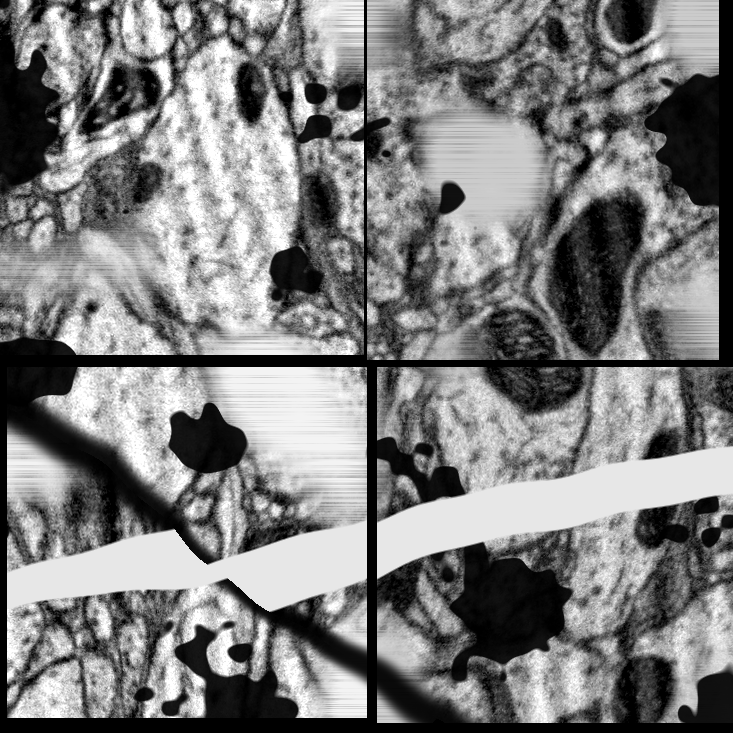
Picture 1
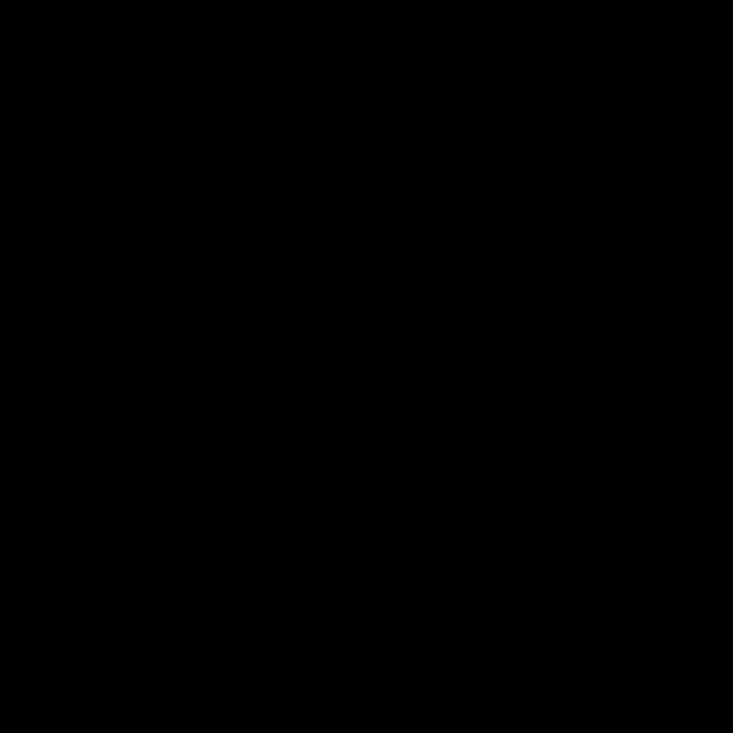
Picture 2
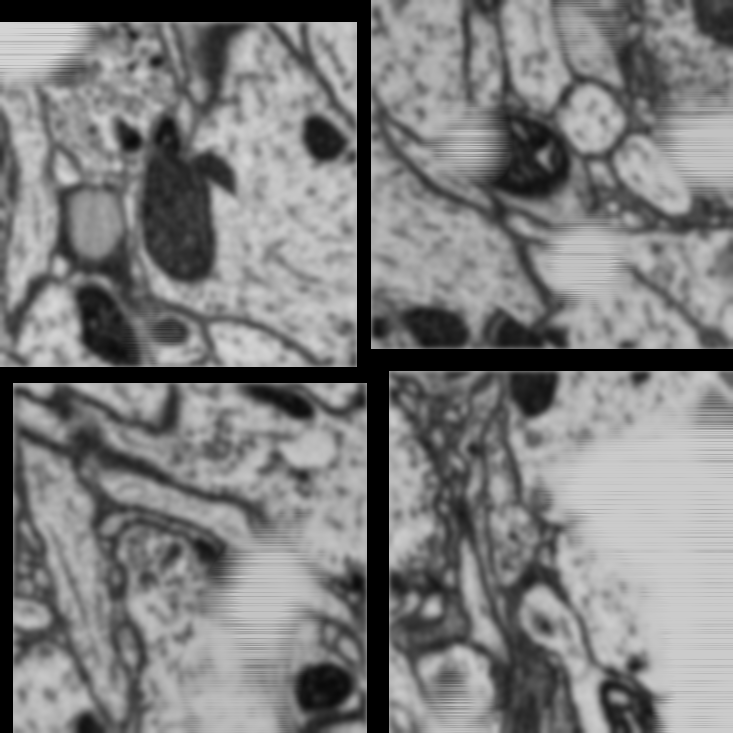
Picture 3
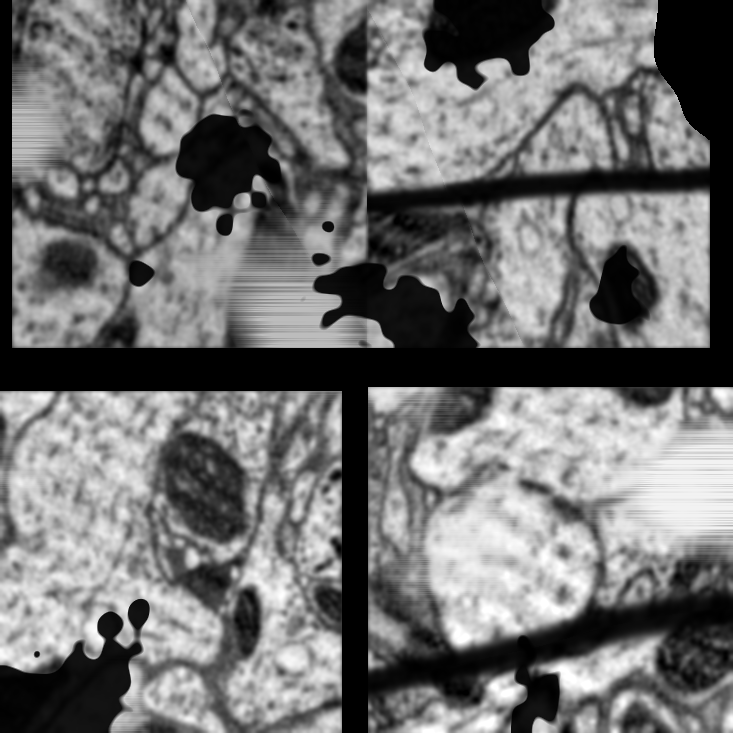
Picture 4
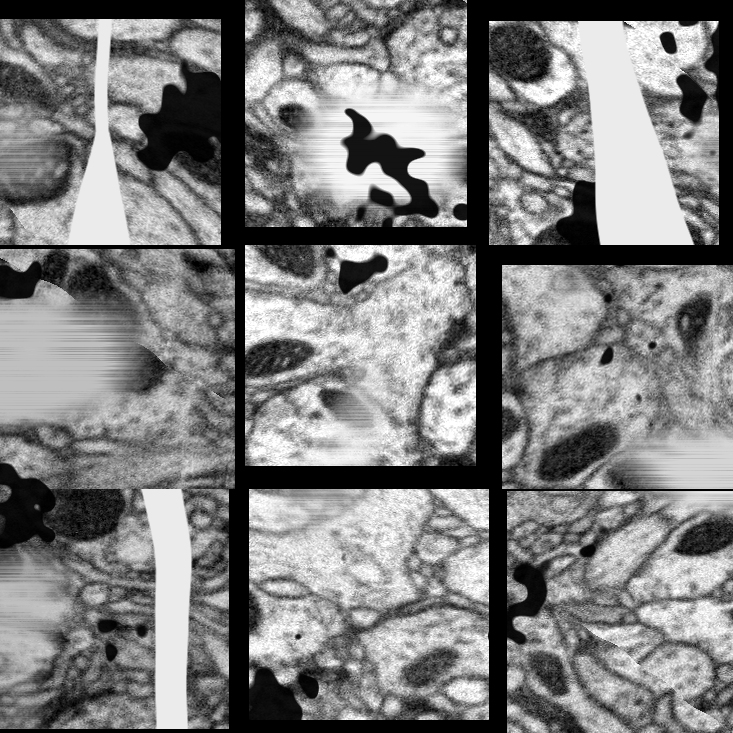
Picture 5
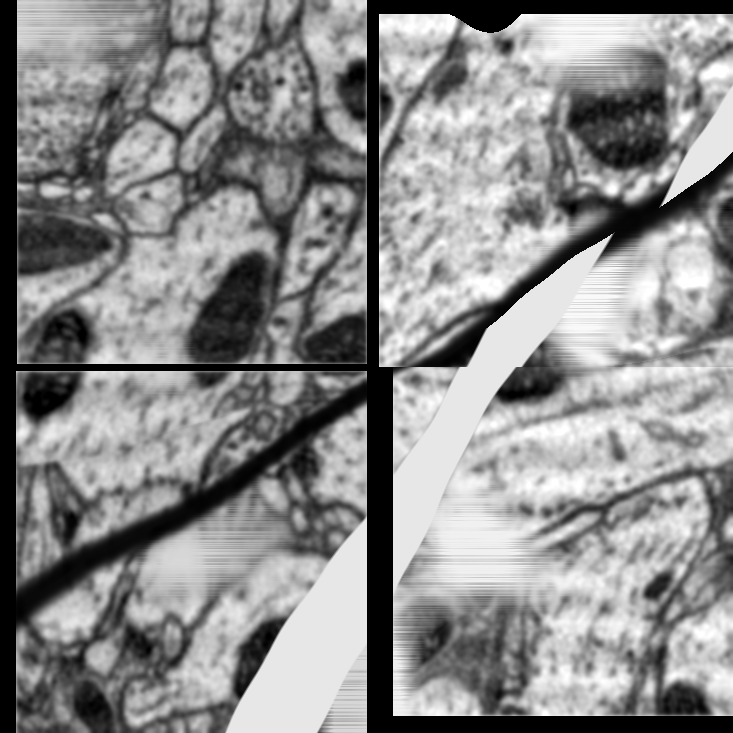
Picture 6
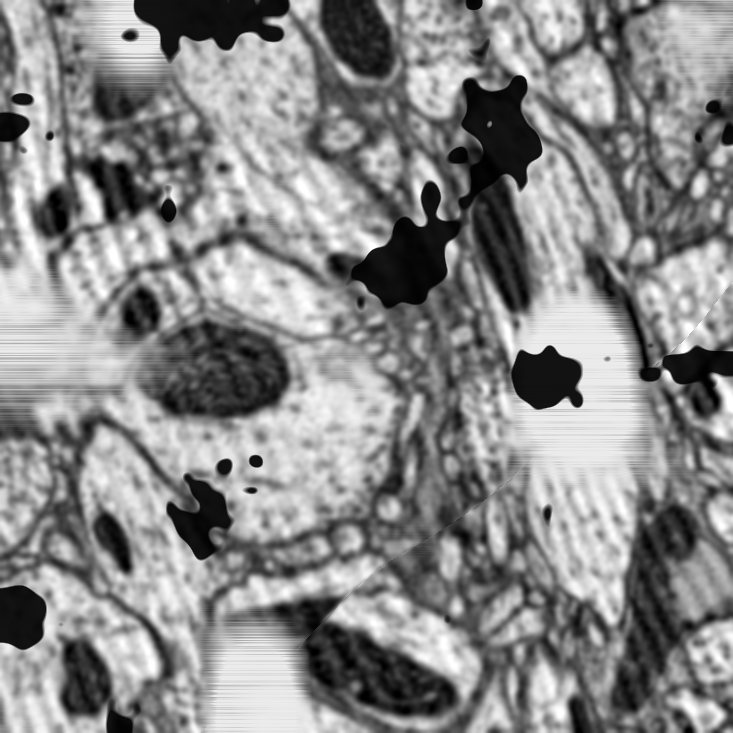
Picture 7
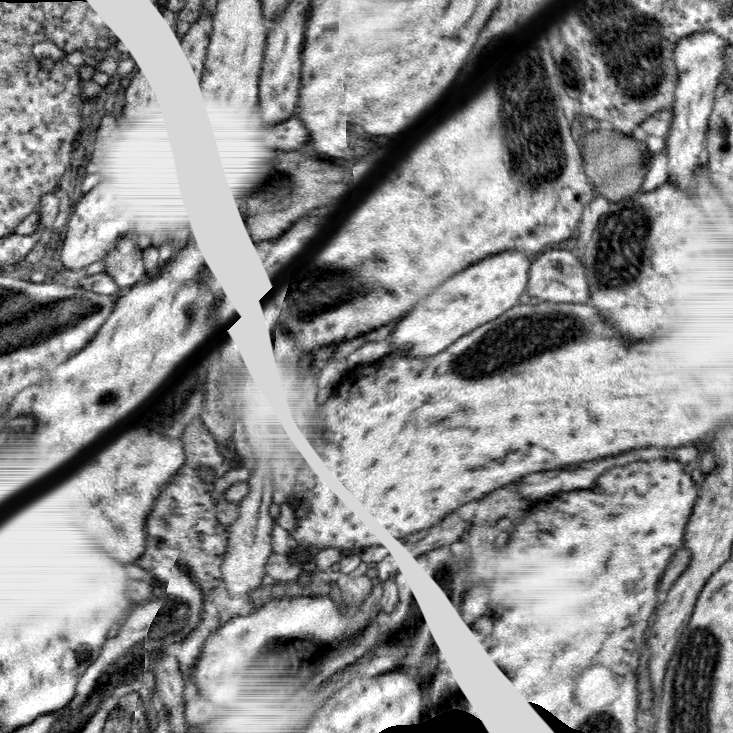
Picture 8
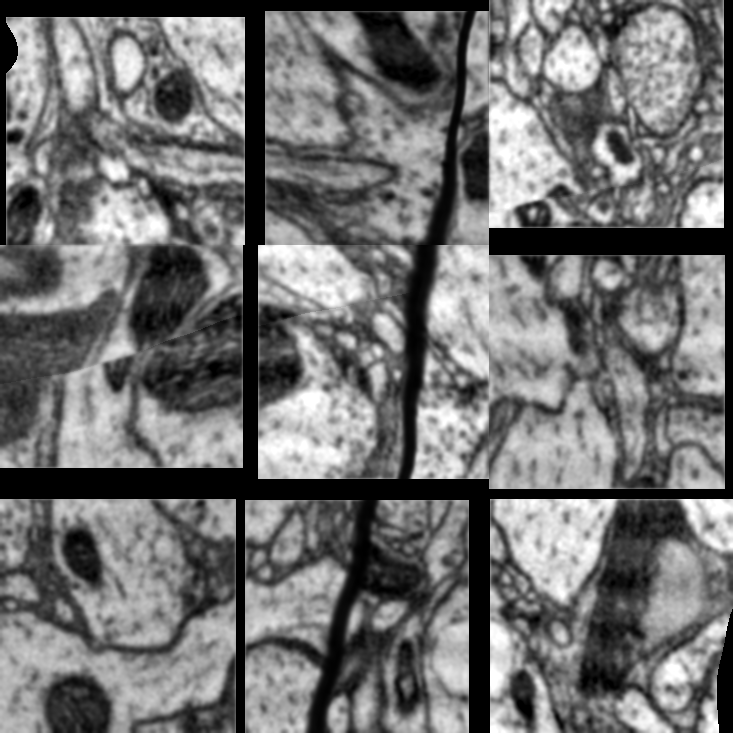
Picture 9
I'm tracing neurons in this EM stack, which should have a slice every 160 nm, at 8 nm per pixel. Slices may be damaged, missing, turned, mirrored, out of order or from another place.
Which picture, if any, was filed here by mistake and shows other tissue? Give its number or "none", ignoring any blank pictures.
5

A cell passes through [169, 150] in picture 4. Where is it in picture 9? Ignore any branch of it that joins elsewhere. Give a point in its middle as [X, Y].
[567, 60]

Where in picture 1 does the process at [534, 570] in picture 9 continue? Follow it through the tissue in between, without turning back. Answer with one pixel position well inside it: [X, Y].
[126, 409]

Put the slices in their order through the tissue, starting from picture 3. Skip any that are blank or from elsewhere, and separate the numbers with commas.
3, 8, 6, 4, 7, 9, 1

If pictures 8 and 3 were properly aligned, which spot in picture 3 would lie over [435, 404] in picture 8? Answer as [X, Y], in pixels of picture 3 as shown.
[312, 440]

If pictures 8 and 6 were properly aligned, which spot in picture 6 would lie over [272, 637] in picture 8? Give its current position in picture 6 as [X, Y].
[261, 633]

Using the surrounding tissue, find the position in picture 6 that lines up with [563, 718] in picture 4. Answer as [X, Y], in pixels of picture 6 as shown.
[168, 722]

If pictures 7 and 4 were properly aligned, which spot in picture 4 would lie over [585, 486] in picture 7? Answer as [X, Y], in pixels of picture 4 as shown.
[510, 509]

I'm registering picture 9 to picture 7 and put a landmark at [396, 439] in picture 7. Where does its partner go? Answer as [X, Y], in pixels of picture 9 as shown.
[389, 466]

